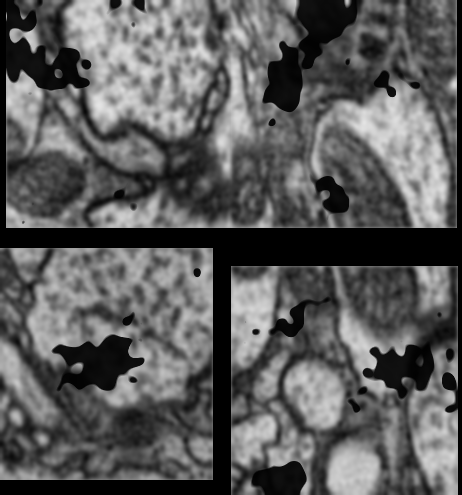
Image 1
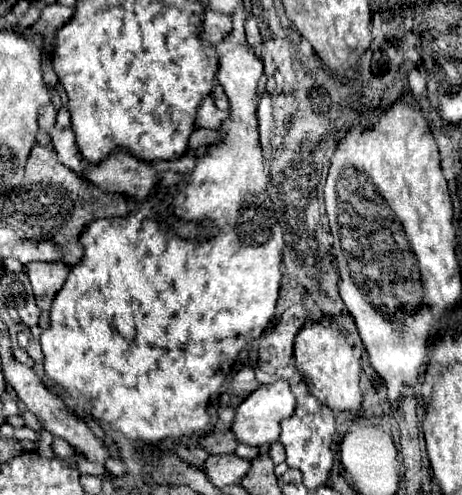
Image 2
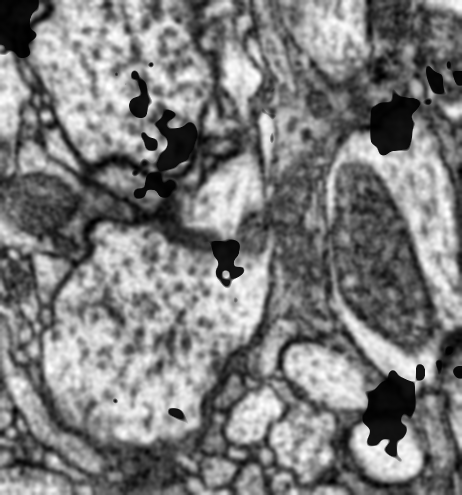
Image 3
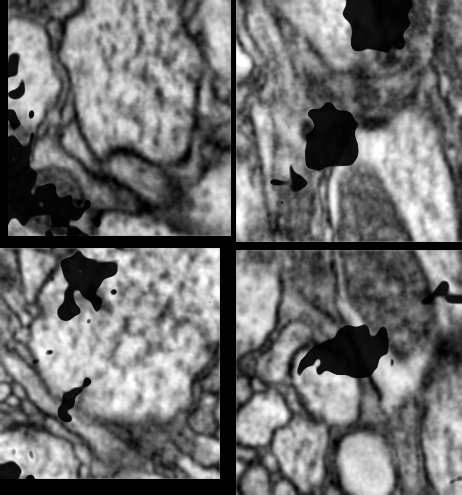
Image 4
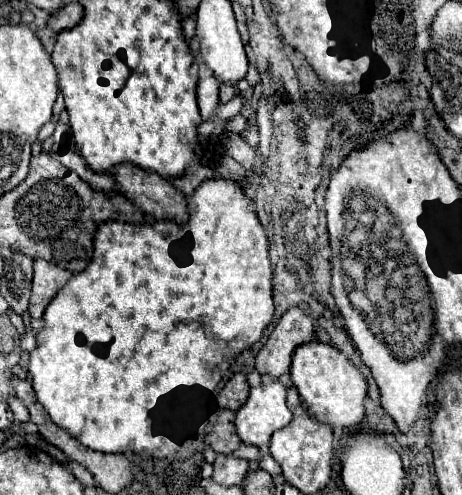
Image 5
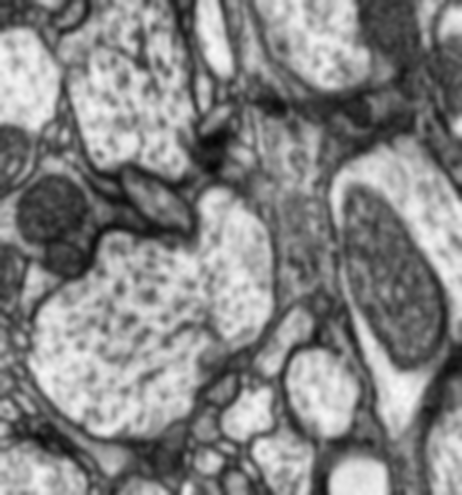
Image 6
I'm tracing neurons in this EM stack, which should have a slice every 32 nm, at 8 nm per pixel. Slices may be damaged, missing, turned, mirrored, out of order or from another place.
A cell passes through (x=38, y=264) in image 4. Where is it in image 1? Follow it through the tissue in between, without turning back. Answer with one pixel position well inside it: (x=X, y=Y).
(x=29, y=254)

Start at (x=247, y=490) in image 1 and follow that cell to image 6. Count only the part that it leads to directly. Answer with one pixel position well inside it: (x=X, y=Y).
(x=237, y=486)

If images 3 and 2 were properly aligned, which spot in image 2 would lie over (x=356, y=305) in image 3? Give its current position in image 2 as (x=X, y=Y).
(x=360, y=289)

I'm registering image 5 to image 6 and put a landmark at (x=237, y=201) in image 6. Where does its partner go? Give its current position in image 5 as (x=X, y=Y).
(x=235, y=203)

